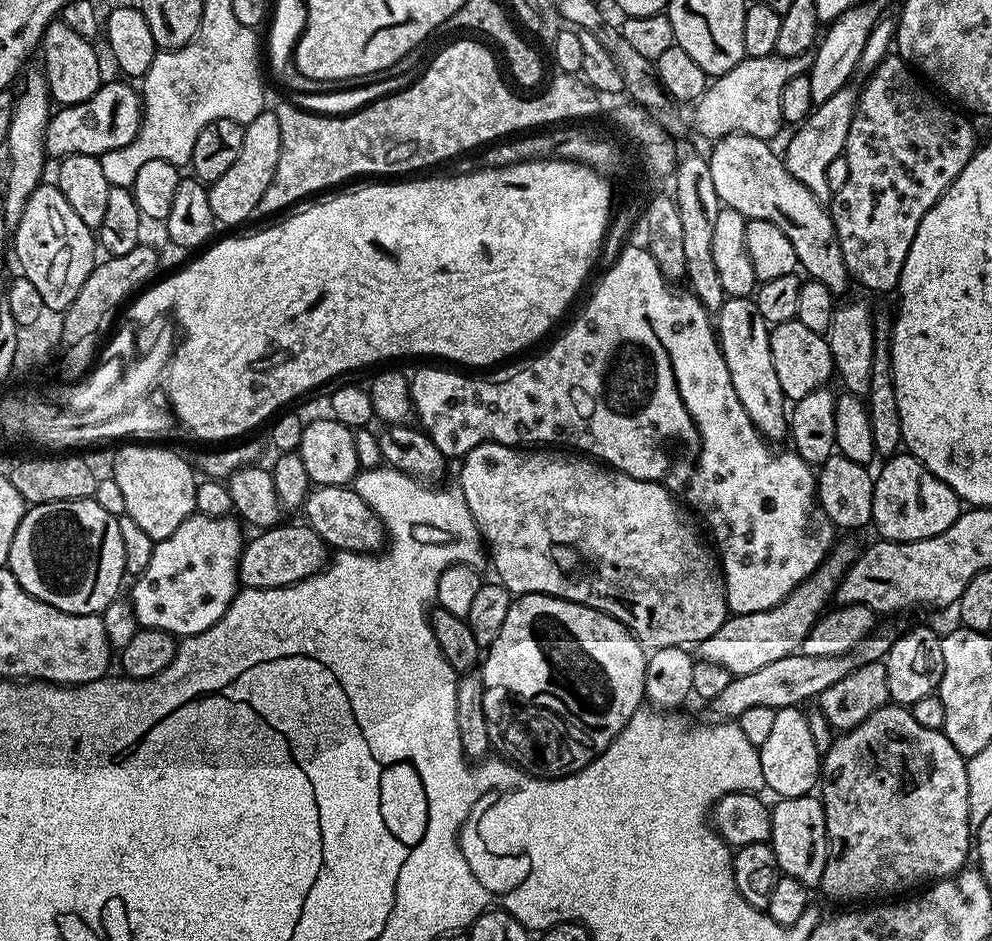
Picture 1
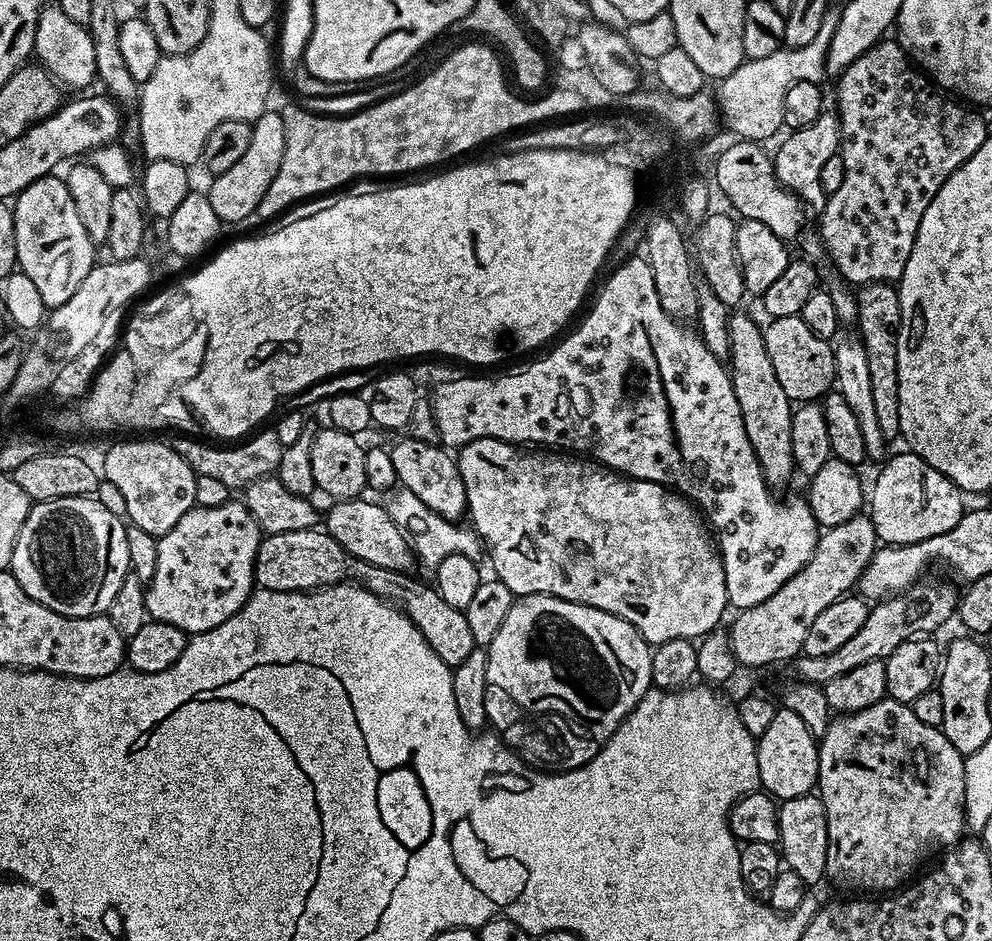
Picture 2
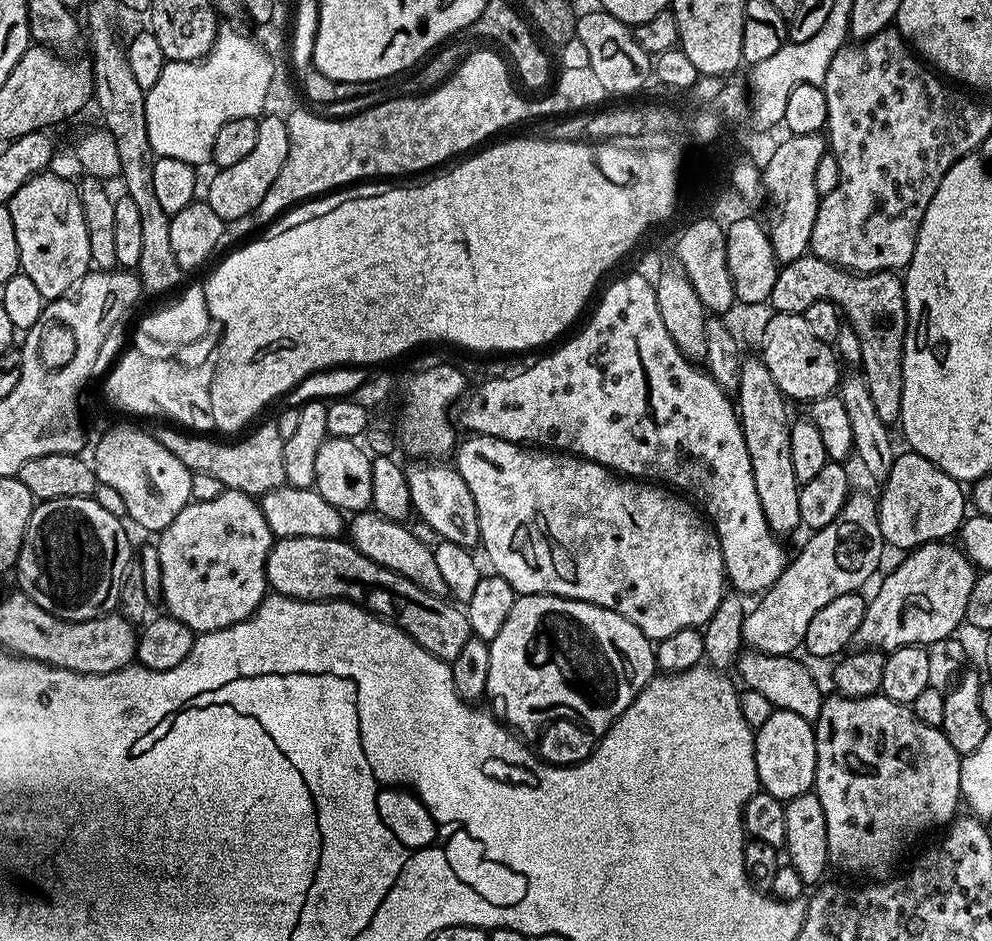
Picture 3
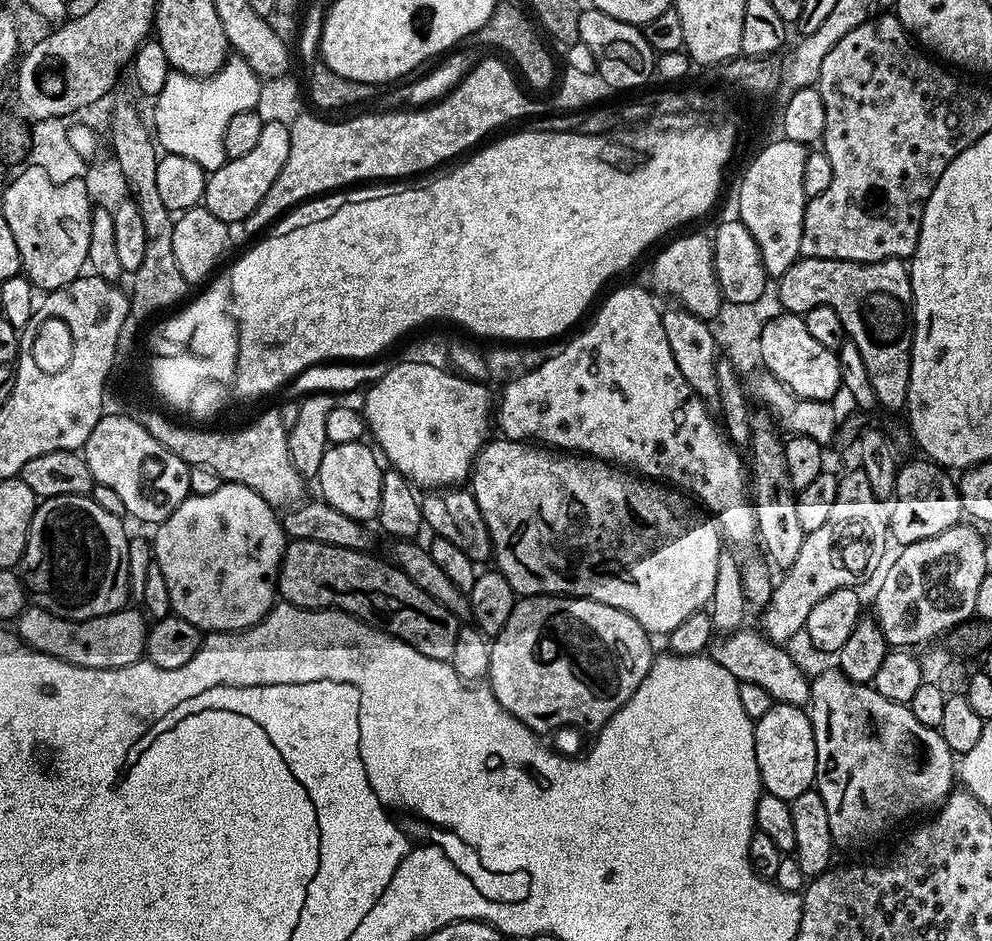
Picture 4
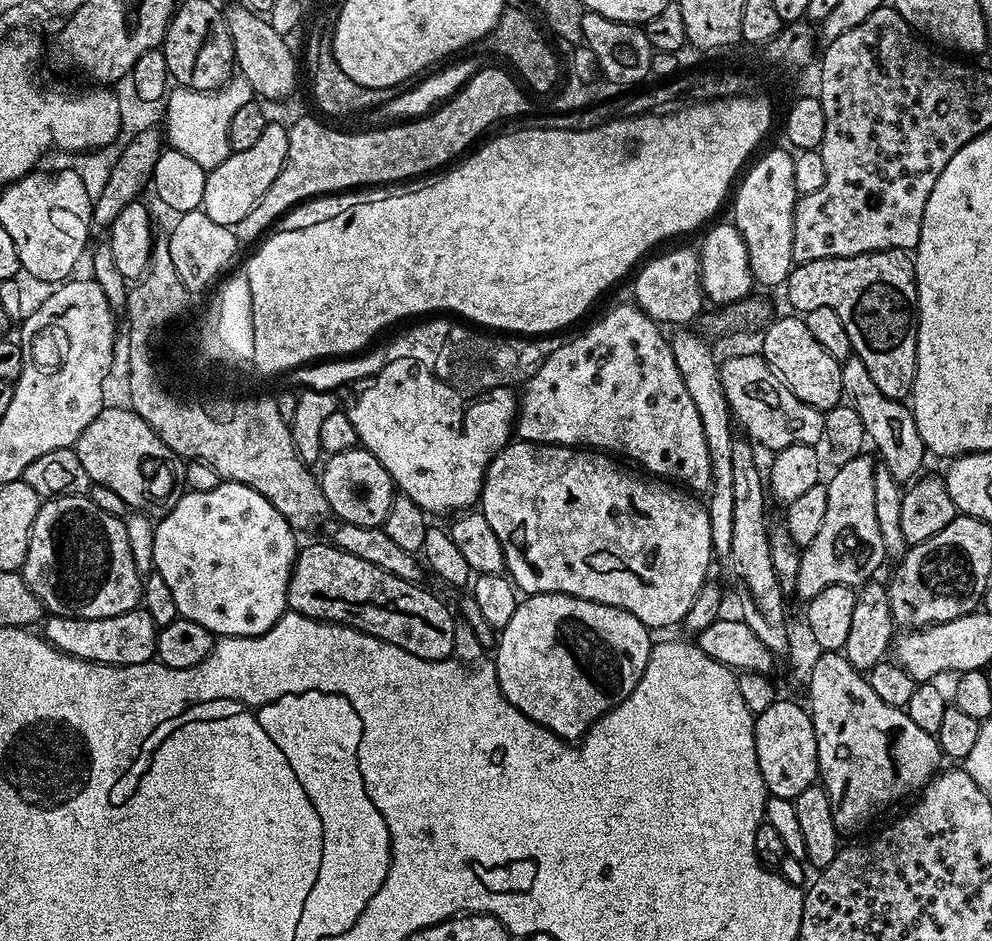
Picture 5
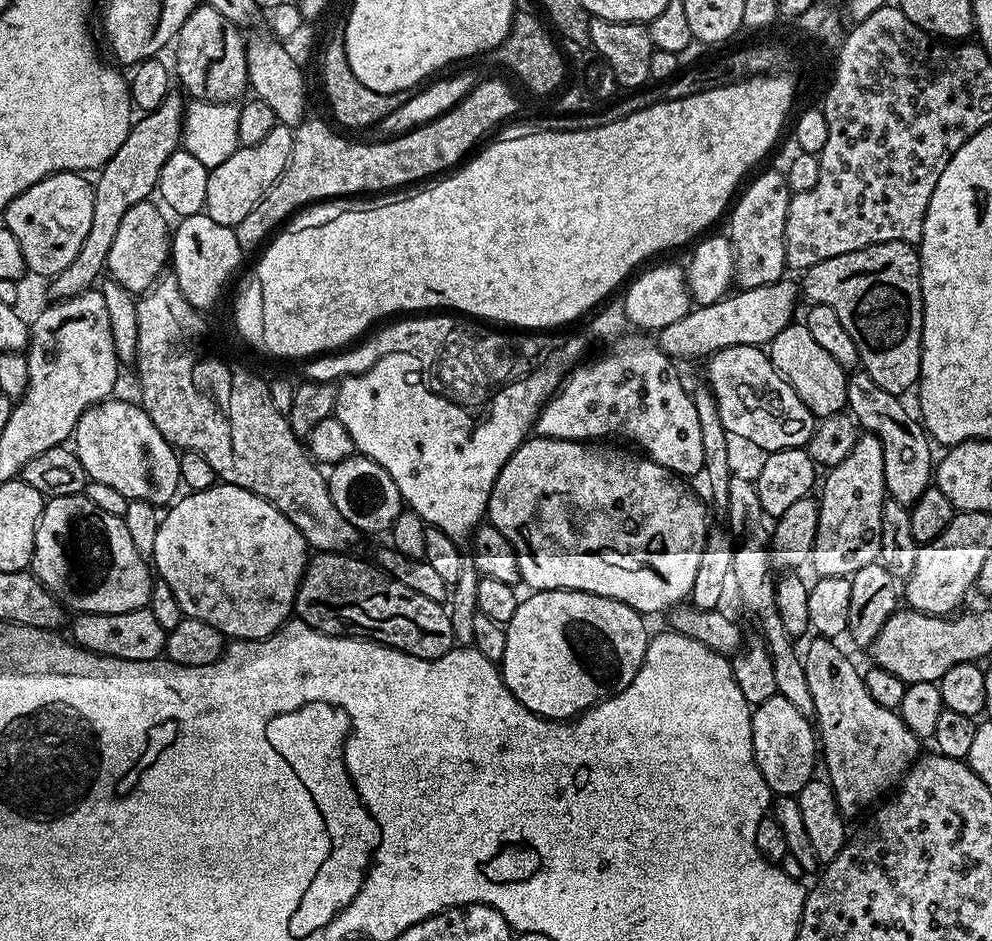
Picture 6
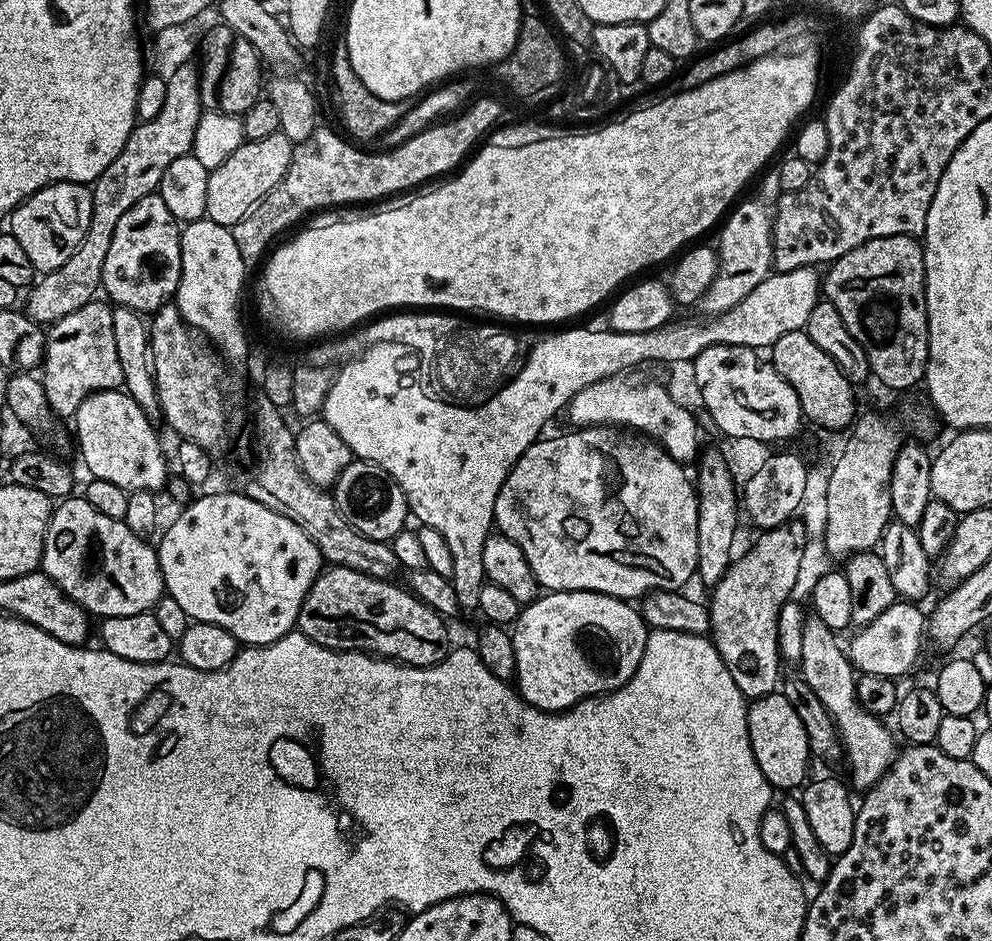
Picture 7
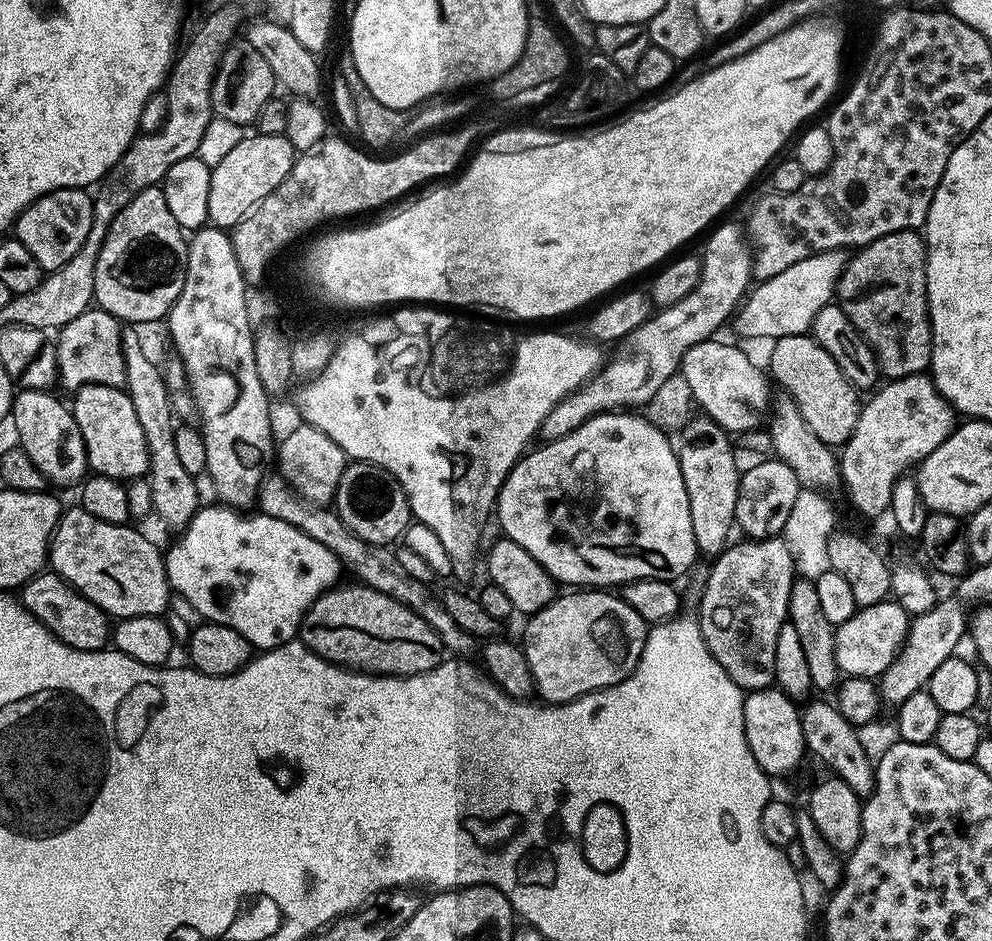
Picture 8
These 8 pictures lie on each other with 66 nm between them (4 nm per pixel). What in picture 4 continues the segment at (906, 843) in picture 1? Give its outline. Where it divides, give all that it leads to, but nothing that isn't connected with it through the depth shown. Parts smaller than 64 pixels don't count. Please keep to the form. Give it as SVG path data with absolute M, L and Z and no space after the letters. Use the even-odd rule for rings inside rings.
M836 666L814 676L811 686L810 715L816 743L814 788L822 802L826 802L832 843L837 849L860 848L915 812L931 813L952 795L952 780L954 784L958 776L954 754L937 729L922 726L922 722L914 718L909 705L882 698L871 684L859 684L846 678Z

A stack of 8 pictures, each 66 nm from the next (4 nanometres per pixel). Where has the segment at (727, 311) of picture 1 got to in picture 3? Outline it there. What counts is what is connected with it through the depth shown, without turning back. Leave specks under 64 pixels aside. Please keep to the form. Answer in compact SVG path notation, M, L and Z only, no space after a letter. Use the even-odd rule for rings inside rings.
M759 358L745 359L738 399L740 399L740 404L738 400L740 429L746 438L746 454L750 454L750 470L754 470L754 490L758 490L758 502L762 502L762 514L766 514L769 530L775 532L777 537L785 538L784 536L790 535L795 528L801 527L798 510L801 483L794 474L794 461L790 455L790 430L793 421L788 420L789 401L774 382L774 378L770 378L770 370L766 370L763 360Z

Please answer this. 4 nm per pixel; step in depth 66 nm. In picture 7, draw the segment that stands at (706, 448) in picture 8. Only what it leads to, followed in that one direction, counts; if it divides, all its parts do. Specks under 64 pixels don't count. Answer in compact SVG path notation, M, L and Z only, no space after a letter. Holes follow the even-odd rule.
M713 450L699 457L700 473L695 473L694 483L698 493L698 562L696 576L707 586L715 586L732 565L734 553L732 547L736 544L736 508L738 512L738 484L733 480L730 470L719 450Z

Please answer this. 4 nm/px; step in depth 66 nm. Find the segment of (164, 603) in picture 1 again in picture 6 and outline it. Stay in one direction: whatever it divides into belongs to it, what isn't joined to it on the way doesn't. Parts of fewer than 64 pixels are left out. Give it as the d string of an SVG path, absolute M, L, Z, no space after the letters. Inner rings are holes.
M217 482L211 488L182 496L167 509L168 513L160 516L150 557L155 575L173 590L185 617L210 622L210 626L232 640L261 640L273 636L288 623L296 607L296 591L310 559L304 536L290 518L270 506L270 502L258 498L258 494L242 490L242 486Z

